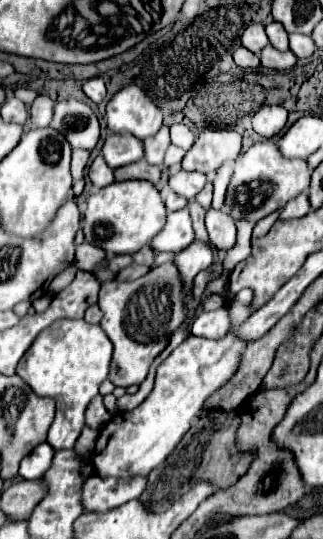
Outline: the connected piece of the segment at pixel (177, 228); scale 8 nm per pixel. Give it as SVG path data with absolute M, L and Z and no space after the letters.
M182 208L168 214L168 222L164 230L158 236L154 236L150 246L156 254L160 252L178 254L192 242L194 242L194 232L192 232L192 222L190 222L190 212Z

